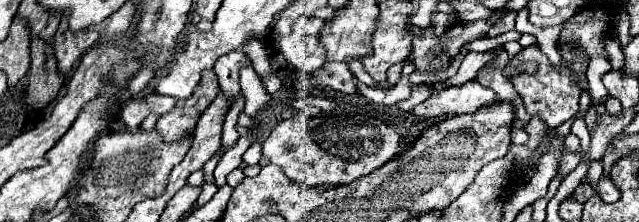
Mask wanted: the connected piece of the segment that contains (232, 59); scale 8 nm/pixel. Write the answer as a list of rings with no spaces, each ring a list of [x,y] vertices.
[[[245,51],[227,53],[215,63],[213,71],[217,73],[217,79],[219,79],[219,91],[227,99],[235,99],[239,95],[239,91],[241,91],[241,87],[239,87],[239,69],[245,67],[245,65],[251,65],[251,59]]]

